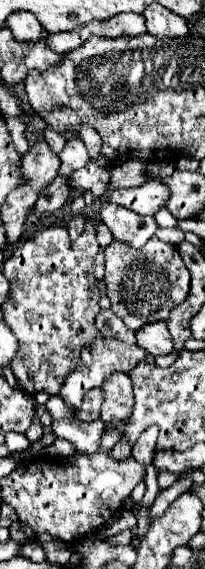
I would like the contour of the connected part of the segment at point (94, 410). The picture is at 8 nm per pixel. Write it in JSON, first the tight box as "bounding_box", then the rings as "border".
{"bounding_box":[78,388,102,422],"border":[[[92,388],[90,392],[84,394],[82,406],[78,408],[78,410],[88,410],[88,412],[84,412],[84,416],[78,416],[78,418],[84,422],[96,420],[100,414],[100,404],[102,404],[102,392],[100,392],[100,388]]]}

